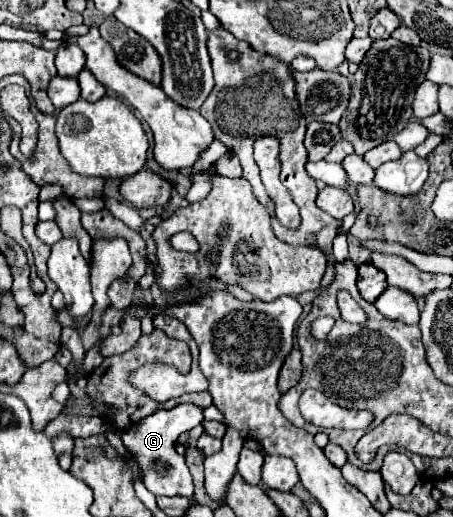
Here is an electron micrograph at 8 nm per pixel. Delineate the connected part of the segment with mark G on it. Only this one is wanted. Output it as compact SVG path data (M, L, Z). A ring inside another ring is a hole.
M178 404L170 410L156 410L152 416L146 416L144 420L132 424L132 428L122 430L122 440L126 450L132 452L140 472L142 472L142 482L144 486L156 494L156 496L184 496L193 499L194 484L190 470L184 462L184 456L180 456L174 450L174 444L180 434L190 432L194 426L202 422L202 412L194 404ZM128 440L128 444L126 444Z

